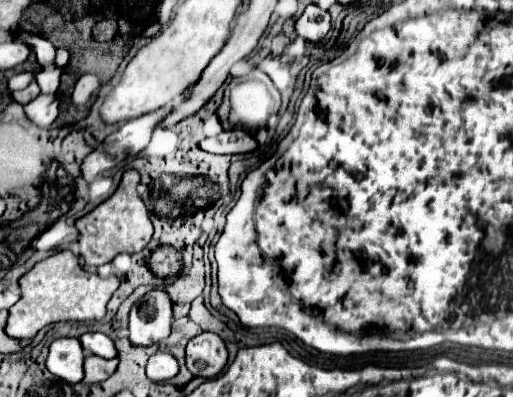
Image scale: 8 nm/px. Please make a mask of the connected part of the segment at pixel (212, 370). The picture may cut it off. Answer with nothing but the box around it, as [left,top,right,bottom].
[187,332,227,378]

